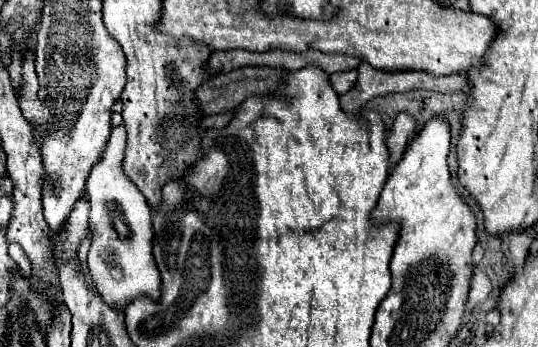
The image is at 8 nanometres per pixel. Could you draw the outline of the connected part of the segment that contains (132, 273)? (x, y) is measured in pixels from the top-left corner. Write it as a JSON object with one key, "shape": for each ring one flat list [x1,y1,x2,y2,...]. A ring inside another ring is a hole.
{"shape":[[115,126,111,130,111,138,91,170,87,178,87,194,91,204,91,248,89,248,89,274,95,282,99,294,109,306,123,312,129,302,147,294,149,298,159,298,159,268,155,266,155,258,151,254,151,210,147,206,141,190,125,176,123,164,125,150,125,128],[119,210,123,222,129,226,129,236,119,236,113,228,113,212]]}

